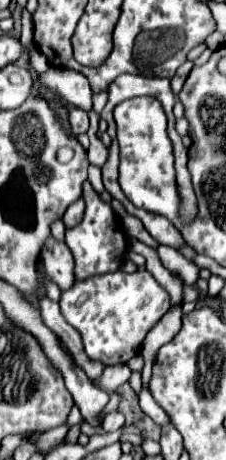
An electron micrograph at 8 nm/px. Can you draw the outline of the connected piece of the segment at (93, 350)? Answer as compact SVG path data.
M137 269L135 273L115 271L93 275L61 293L63 317L81 333L87 355L105 365L123 365L135 357L145 335L167 313L169 305L171 297L159 283L155 283L147 269Z

